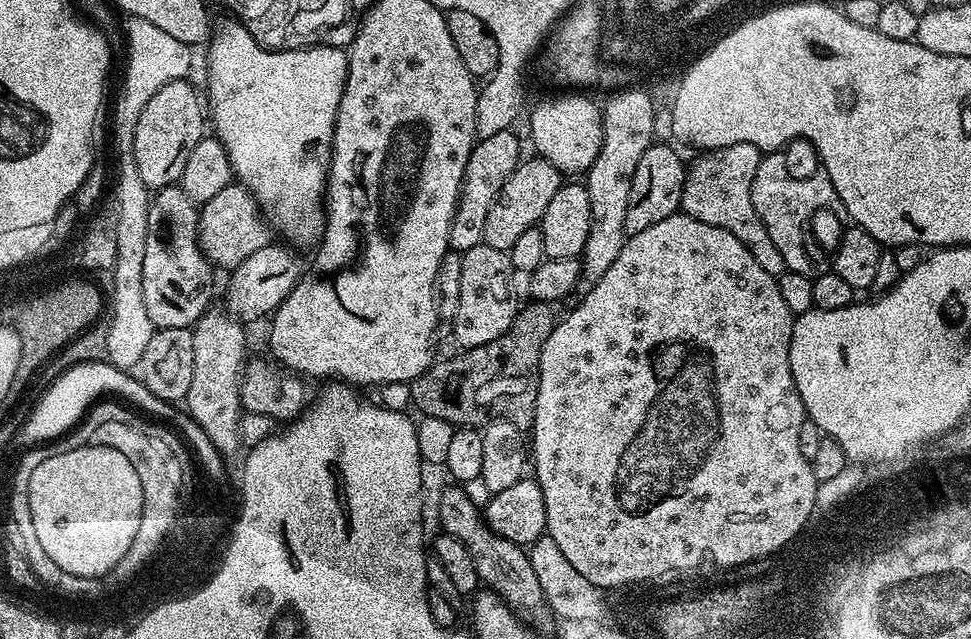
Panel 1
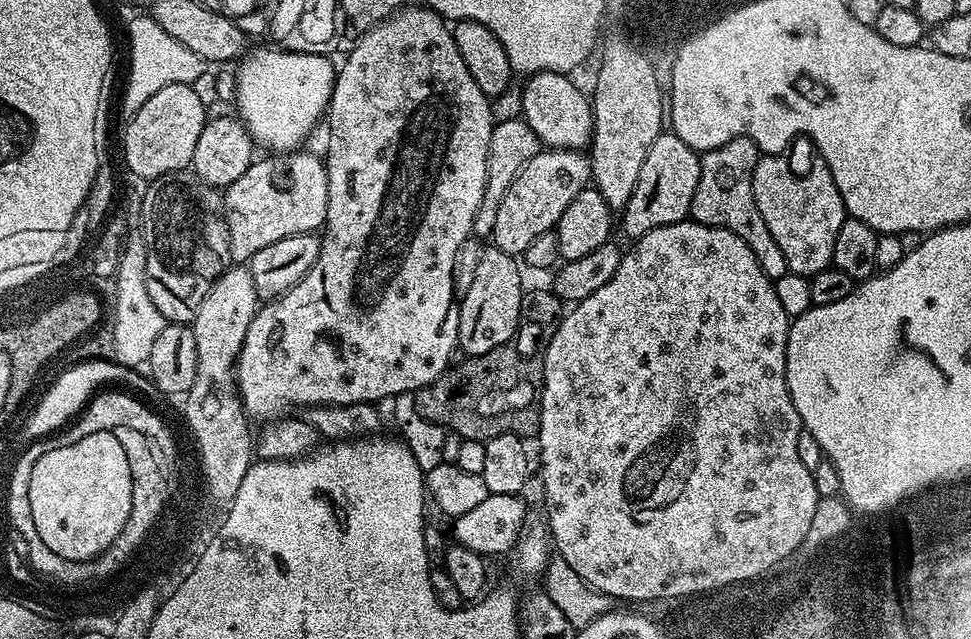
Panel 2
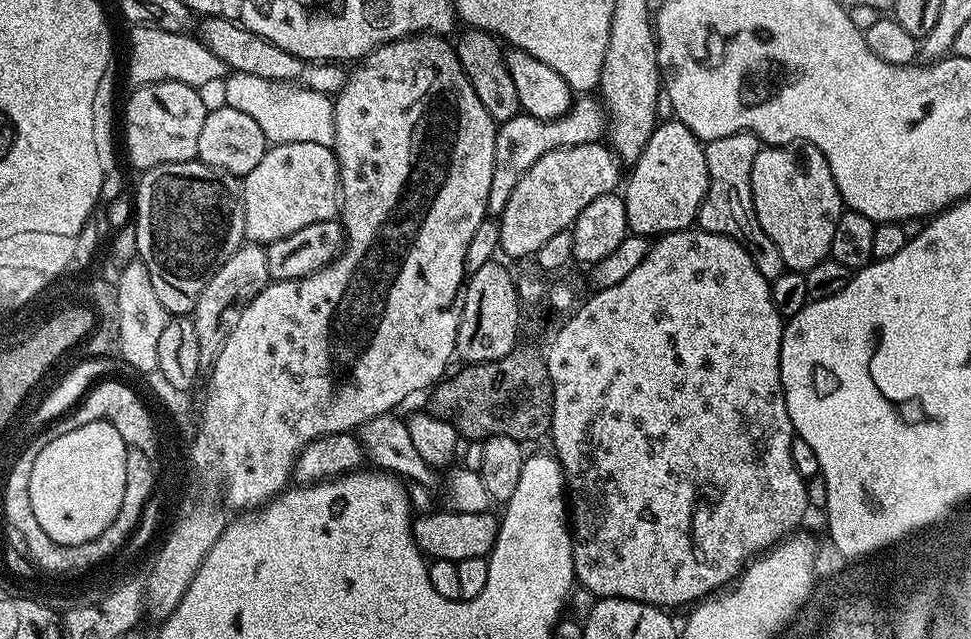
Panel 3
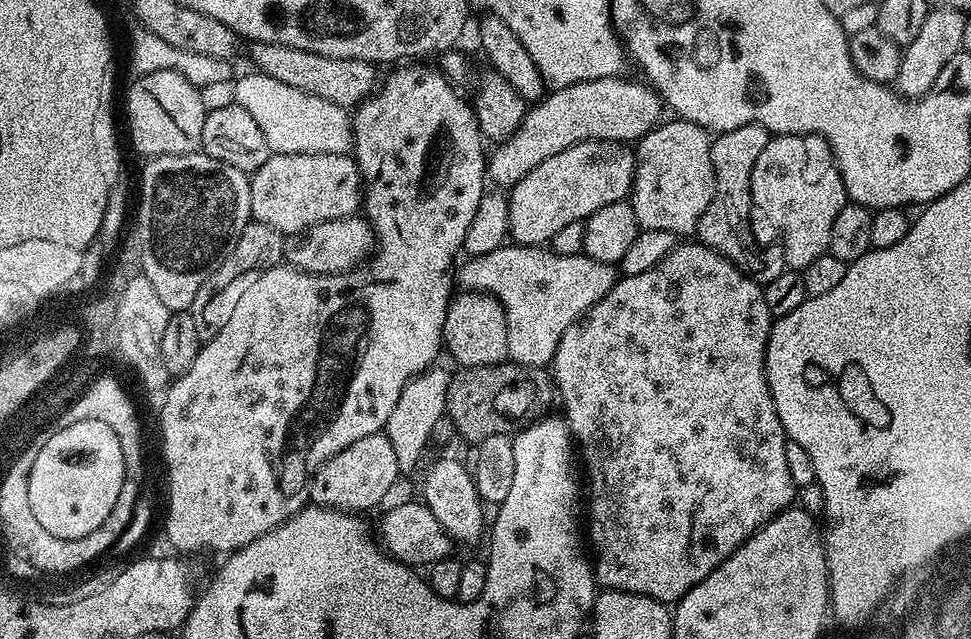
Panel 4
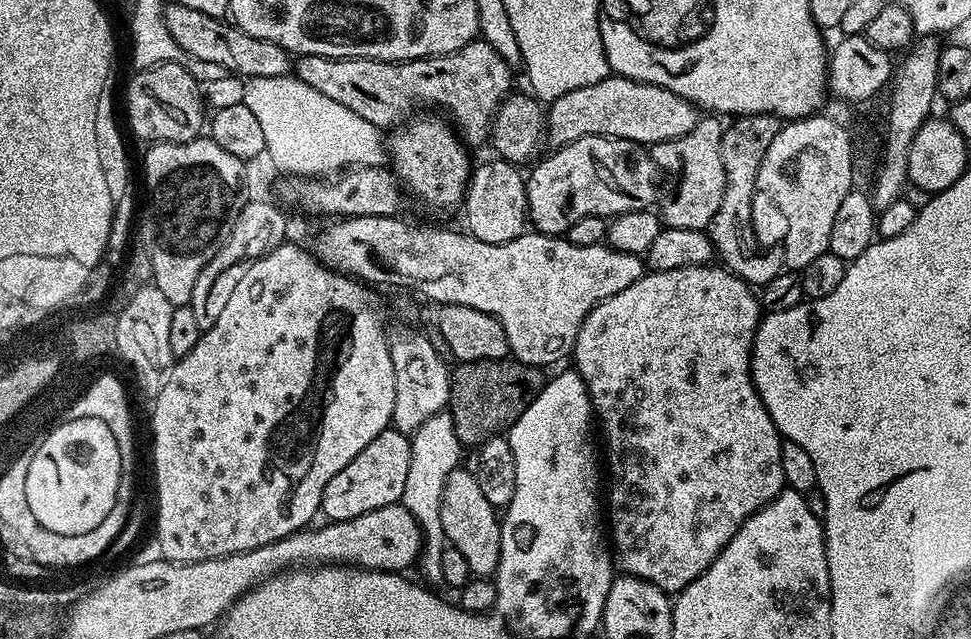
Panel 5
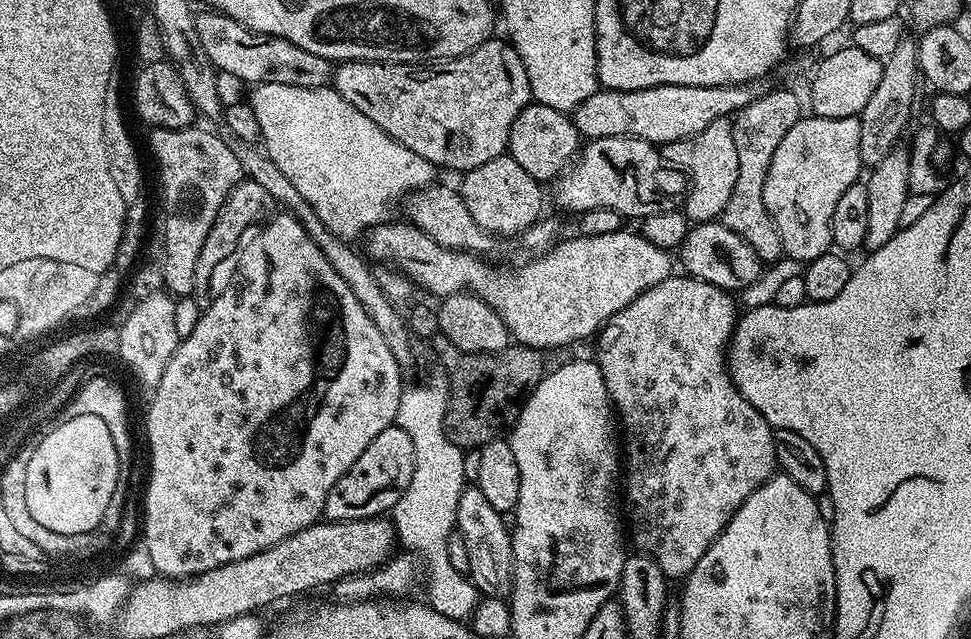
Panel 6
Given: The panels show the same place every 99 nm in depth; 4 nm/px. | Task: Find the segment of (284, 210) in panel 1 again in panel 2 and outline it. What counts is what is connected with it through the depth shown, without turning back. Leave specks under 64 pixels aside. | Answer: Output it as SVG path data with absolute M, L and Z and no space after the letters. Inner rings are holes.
M272 46L264 47L268 48L260 48L257 52L249 51L239 61L238 67L235 69L236 95L234 105L236 104L237 108L235 111L259 147L261 144L264 148L273 148L271 150L273 153L287 154L297 151L303 145L300 143L315 130L316 123L319 120L321 123L325 119L328 103L336 85L338 68L335 63L332 65L333 61L326 56L277 50Z

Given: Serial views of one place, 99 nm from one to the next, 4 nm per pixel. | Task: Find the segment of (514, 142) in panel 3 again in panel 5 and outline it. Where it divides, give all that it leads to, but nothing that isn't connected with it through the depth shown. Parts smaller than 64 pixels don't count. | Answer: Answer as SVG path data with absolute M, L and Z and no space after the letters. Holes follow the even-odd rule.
M609 74L602 82L594 82L594 86L570 90L570 94L551 101L546 108L546 136L556 146L587 136L612 136L651 146L690 134L701 118L695 104L662 86Z

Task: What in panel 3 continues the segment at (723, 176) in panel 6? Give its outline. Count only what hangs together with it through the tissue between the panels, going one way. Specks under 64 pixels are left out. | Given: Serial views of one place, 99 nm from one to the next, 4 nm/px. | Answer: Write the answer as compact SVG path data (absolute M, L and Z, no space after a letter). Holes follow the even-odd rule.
M668 118L668 121L657 123L656 128L650 134L642 154L631 165L626 183L622 188L624 205L626 206L626 218L628 219L629 233L649 238L659 238L666 232L680 232L684 228L691 228L697 223L700 215L700 203L708 189L708 167L706 166L706 154L704 144L682 121Z

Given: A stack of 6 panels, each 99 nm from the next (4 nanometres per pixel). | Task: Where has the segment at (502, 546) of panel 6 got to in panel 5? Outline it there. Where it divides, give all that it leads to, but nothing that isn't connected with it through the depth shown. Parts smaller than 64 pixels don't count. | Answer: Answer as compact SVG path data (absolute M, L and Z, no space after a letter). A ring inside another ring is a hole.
M464 466L452 471L442 490L442 530L445 541L466 558L473 577L491 577L500 564L500 521L497 509L482 495L475 471Z

